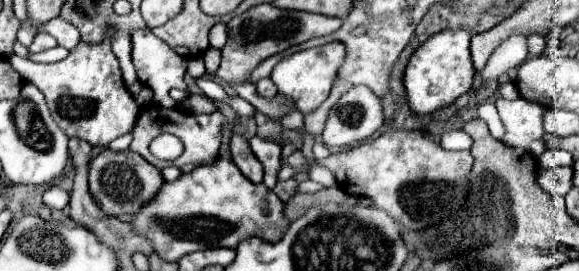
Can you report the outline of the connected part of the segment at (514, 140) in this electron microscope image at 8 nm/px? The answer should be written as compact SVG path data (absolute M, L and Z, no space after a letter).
M497 98L495 102L501 122L505 126L503 144L511 148L529 148L533 140L543 138L543 106L529 102L525 98L505 100Z

